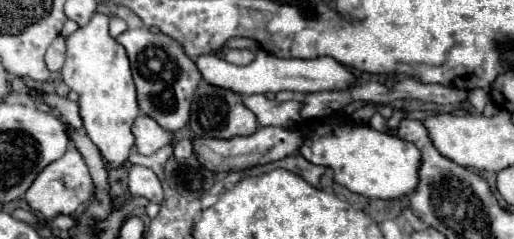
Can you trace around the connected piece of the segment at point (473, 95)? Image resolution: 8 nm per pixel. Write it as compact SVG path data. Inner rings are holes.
M481 88L467 91L467 100L478 113L482 113L485 106L490 102L489 94Z

